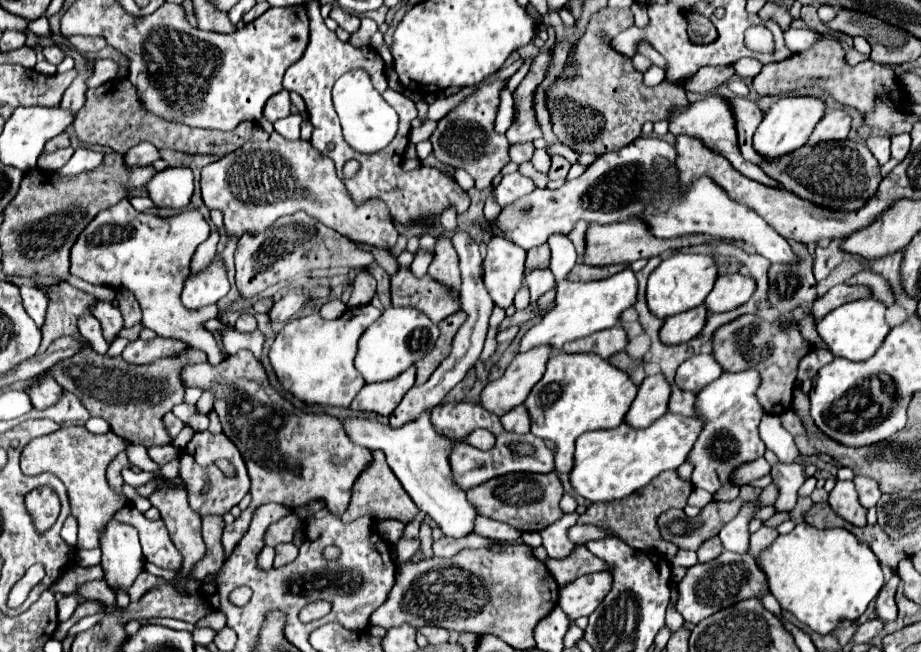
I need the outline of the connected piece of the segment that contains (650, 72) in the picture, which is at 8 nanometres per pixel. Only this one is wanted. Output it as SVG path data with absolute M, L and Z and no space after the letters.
M650 66L646 72L644 72L644 84L646 86L658 86L660 82L664 82L664 70L660 66Z

